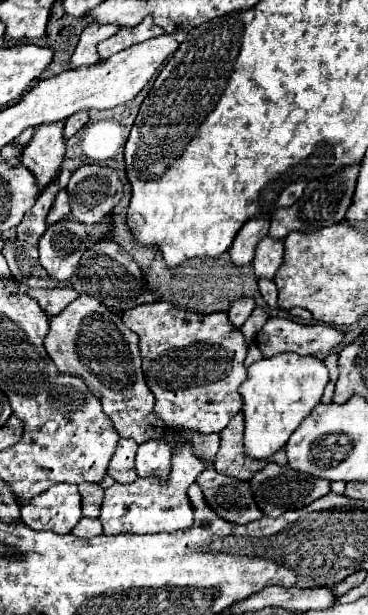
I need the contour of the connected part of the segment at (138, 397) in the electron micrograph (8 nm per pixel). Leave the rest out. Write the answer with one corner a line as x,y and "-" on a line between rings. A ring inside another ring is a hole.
80,295
60,315
52,317
44,347
62,373
80,377
88,385
92,395
100,399
104,413
112,419
120,437
134,439
138,445
152,439
164,439
174,451
180,435
192,445
192,453
200,461
214,463
214,457
220,447
218,435
200,437
200,433
190,433
188,429
172,429
170,425
164,425
160,417
156,417
154,395
148,389
140,367
138,335
130,331
122,323
122,319
110,309
106,309
98,299
90,295

